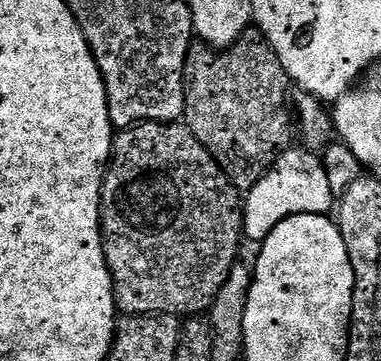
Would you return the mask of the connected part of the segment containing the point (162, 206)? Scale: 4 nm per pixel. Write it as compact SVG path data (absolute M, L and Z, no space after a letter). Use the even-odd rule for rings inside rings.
M144 121L141 125L132 125L115 136L114 151L110 154L110 164L106 177L102 180L102 246L110 274L114 280L114 303L117 312L122 315L139 317L145 313L167 313L179 319L189 319L205 314L212 307L220 287L228 279L232 267L239 260L238 244L243 244L242 207L244 201L240 191L224 175L224 171L212 159L212 155L198 142L196 135L182 123L163 123Z

